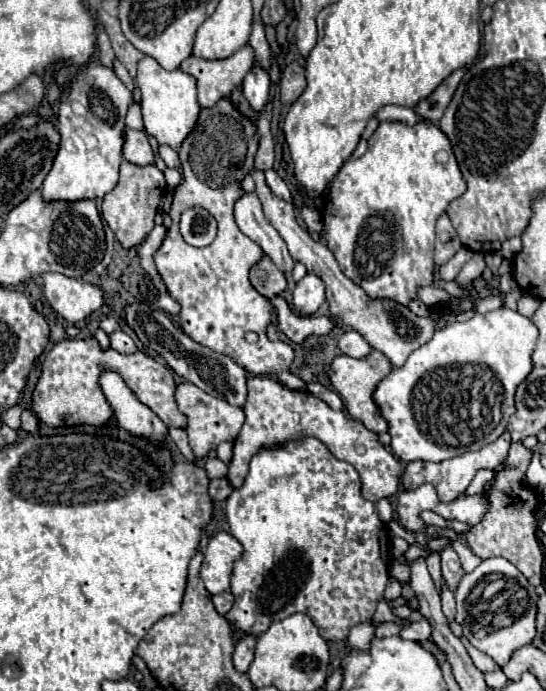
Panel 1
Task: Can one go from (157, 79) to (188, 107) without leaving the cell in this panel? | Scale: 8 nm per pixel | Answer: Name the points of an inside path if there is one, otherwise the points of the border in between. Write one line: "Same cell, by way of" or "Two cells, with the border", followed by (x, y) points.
Same cell, by way of (183, 106)

